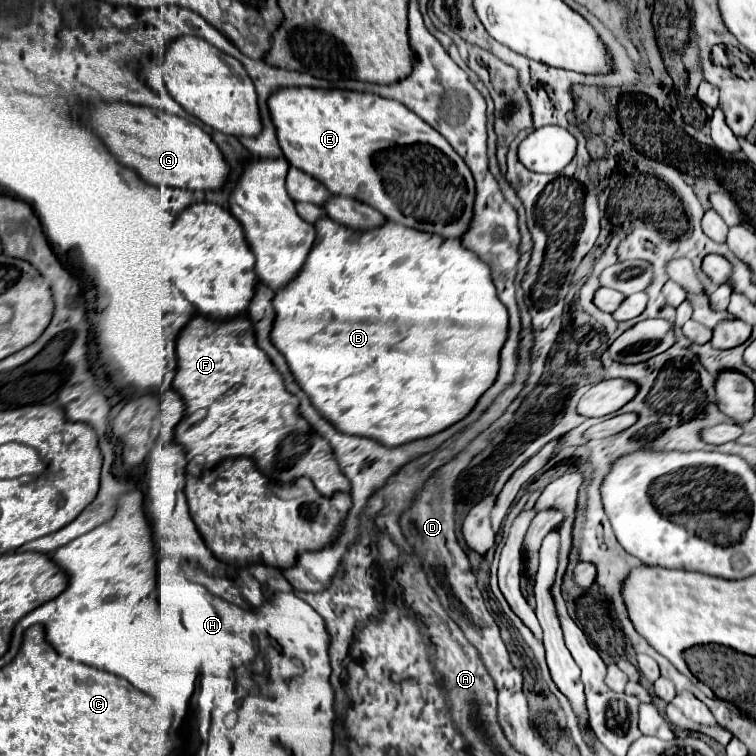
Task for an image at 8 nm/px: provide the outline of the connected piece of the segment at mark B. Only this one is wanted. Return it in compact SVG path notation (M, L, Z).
M329 216L321 218L315 226L317 226L317 240L307 256L303 270L285 288L281 288L275 294L273 306L277 316L275 316L271 340L287 358L291 372L295 374L299 386L309 396L317 412L323 418L331 420L331 424L339 432L345 432L349 436L355 434L361 438L371 438L383 446L403 446L407 442L433 436L449 428L453 422L463 420L475 408L477 400L493 386L493 380L497 378L499 372L499 354L507 340L509 314L507 308L501 304L501 300L497 300L489 266L481 262L477 254L463 248L459 240L417 232L413 228L395 222L385 222L383 226L361 234L359 232L355 234L349 228L333 222Z

